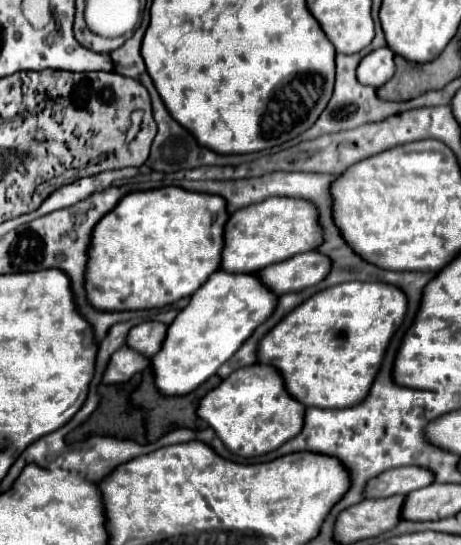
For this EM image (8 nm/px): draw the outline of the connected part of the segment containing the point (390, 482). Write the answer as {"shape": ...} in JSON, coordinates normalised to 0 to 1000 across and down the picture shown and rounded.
{"shape":[[[872,855],[850,859],[798,884],[794,914],[833,914],[855,906],[885,906],[894,899],[920,895],[941,884],[941,870],[915,855]]]}

